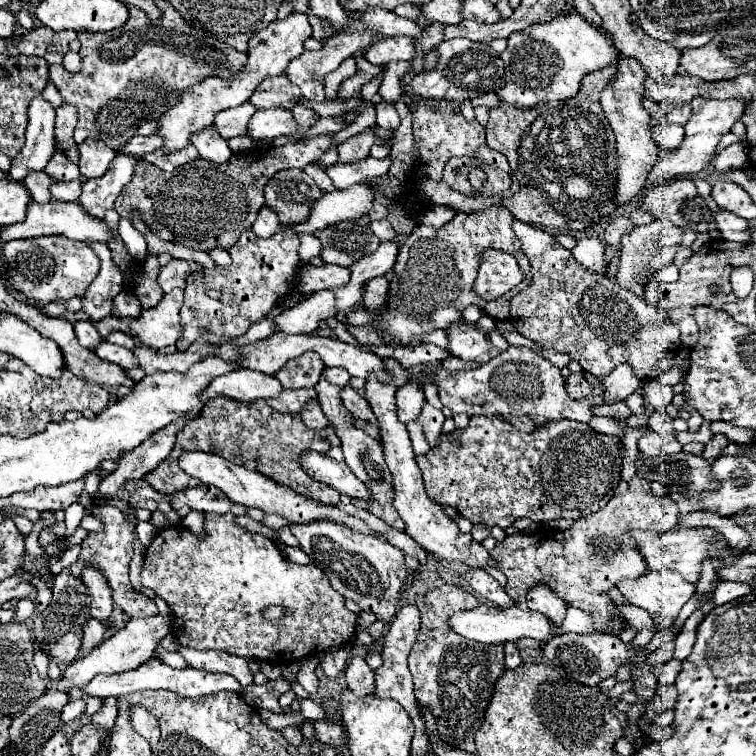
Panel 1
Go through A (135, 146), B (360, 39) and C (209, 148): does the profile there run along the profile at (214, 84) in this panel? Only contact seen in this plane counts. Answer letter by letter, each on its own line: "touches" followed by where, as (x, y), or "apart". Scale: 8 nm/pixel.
A: touches (160, 137)
B: touches (291, 60)
C: touches (198, 131)

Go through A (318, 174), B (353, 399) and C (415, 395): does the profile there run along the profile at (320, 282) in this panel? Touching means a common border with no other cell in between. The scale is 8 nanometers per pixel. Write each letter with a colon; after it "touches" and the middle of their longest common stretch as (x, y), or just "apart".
A: apart
B: apart
C: apart

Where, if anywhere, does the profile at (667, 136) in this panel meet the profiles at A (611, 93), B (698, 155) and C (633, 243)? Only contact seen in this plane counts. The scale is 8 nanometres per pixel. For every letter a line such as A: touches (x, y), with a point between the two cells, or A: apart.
A: touches (652, 139)
B: touches (680, 143)
C: apart

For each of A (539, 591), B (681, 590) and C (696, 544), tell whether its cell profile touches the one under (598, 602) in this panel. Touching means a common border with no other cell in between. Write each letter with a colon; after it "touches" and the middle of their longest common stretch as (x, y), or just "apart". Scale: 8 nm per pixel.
A: touches (549, 589)
B: touches (633, 578)
C: touches (647, 531)

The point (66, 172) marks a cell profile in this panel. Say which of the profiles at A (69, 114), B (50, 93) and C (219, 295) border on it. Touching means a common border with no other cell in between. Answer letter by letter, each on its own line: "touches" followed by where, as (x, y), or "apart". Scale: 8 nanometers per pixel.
A: touches (68, 156)
B: apart
C: apart

